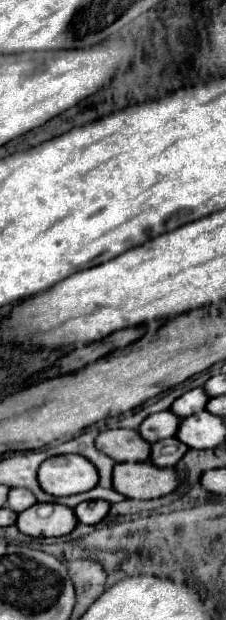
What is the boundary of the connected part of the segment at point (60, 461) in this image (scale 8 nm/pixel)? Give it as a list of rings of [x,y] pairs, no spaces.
[[[57,455],[41,463],[37,481],[45,493],[67,497],[93,489],[99,481],[99,473],[81,455]]]

